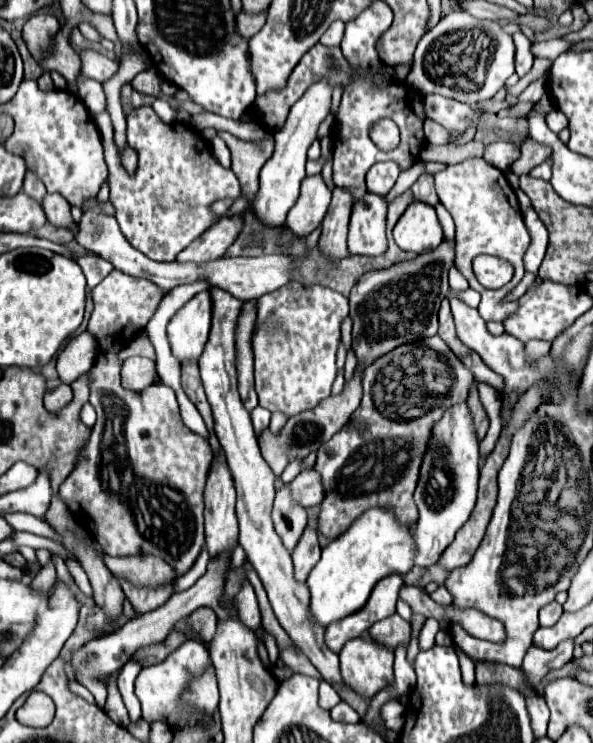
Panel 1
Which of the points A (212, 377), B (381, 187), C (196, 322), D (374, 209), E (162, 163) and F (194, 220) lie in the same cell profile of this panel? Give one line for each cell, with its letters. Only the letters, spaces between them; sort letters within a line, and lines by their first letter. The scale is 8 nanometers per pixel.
A
B
C
D
E F

